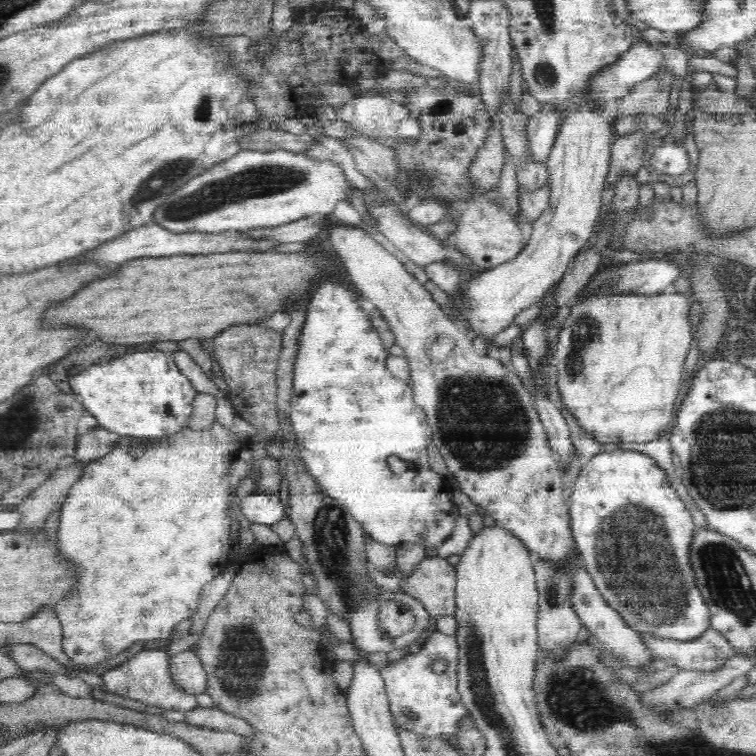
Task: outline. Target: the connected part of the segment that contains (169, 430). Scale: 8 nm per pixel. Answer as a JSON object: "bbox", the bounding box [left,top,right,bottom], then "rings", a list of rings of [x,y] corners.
{"bbox":[71,346,199,441],"rings":[[[149,346],[140,347],[140,350],[134,350],[110,362],[93,364],[90,368],[84,369],[84,372],[73,376],[71,385],[76,394],[81,396],[85,410],[100,421],[101,427],[114,431],[119,436],[134,436],[149,441],[165,439],[176,434],[180,428],[186,427],[193,411],[194,399],[199,393],[190,378],[180,372],[174,361],[173,352],[161,352]]]}

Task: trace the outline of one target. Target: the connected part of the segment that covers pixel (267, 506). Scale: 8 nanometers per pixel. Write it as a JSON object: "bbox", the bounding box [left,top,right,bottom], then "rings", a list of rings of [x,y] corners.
{"bbox":[240,492,287,525],"rings":[[[252,492],[241,500],[240,509],[252,523],[273,525],[287,520],[286,504],[278,493]]]}

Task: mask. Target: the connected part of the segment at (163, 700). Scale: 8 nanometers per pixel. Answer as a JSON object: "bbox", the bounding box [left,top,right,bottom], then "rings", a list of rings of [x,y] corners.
{"bbox":[101,648,200,711],"rings":[[[143,648],[138,654],[134,654],[132,658],[128,658],[122,664],[118,664],[104,672],[101,677],[109,692],[139,700],[145,704],[153,704],[157,707],[178,711],[200,708],[196,697],[190,697],[172,687],[170,671],[168,671],[169,658],[166,648]]]}

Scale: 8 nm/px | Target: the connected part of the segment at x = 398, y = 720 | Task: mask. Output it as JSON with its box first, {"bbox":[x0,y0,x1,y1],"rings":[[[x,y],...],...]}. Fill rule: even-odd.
{"bbox":[378,631,471,743],"rings":[[[434,631],[422,644],[412,649],[407,655],[404,655],[398,661],[392,661],[384,668],[378,668],[380,679],[384,683],[384,692],[388,699],[388,708],[393,716],[396,730],[412,733],[420,739],[440,740],[448,743],[448,740],[454,736],[459,730],[464,720],[471,715],[469,708],[463,703],[458,690],[457,666],[459,663],[459,644],[455,635],[446,635],[440,631]],[[437,657],[443,657],[447,660],[447,670],[442,674],[435,673],[431,665]],[[413,711],[417,713],[418,718],[409,719],[405,713]]]}

